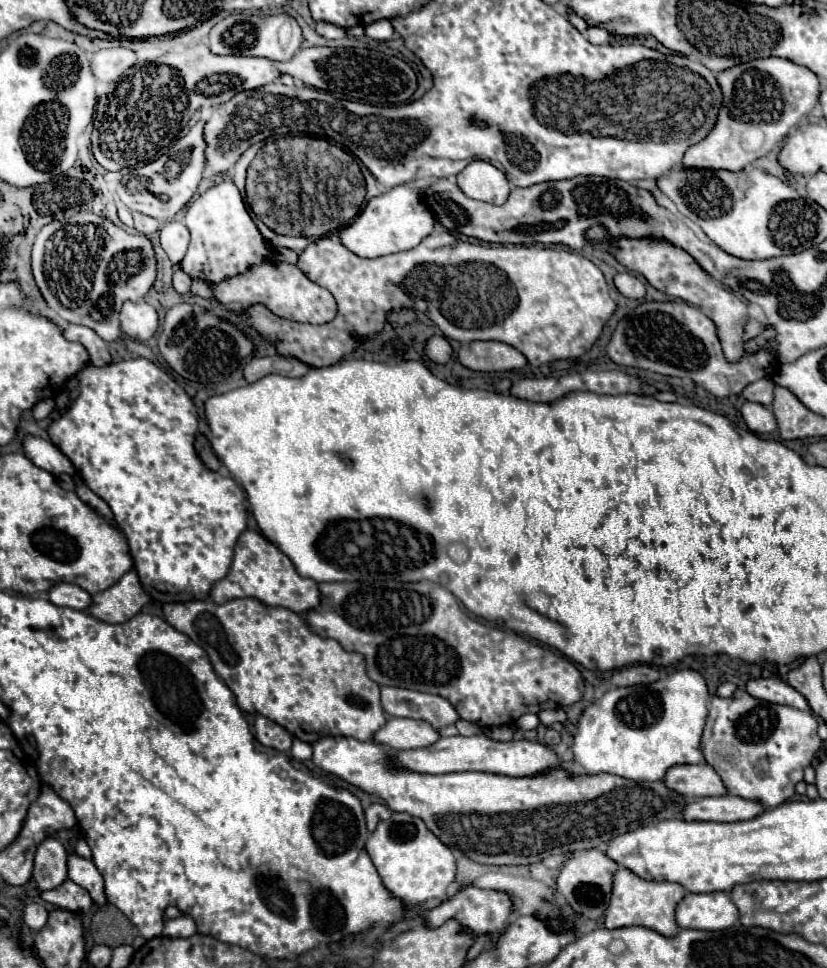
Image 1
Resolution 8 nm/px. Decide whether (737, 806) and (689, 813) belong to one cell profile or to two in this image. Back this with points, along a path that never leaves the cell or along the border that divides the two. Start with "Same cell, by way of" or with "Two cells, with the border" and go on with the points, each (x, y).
Same cell, by way of (719, 803), (705, 815)

